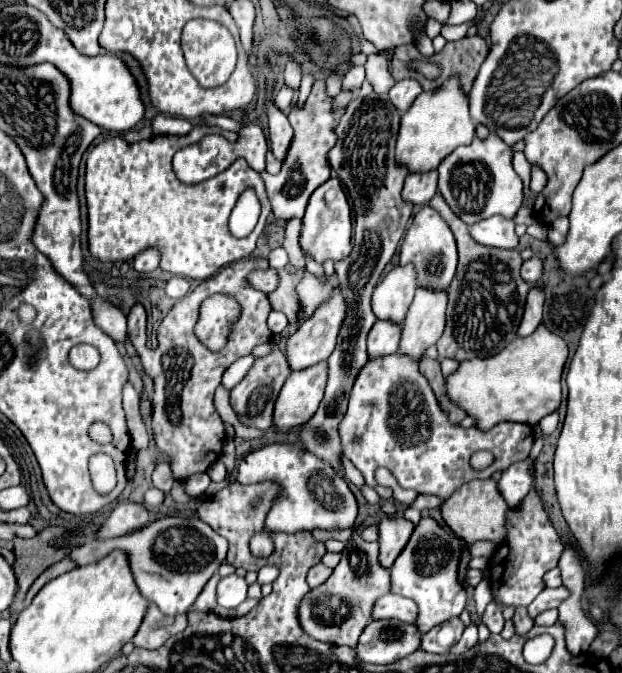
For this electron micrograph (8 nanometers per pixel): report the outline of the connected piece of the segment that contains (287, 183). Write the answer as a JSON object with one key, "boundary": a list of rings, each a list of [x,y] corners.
{"boundary":[[[317,80],[313,84],[313,90],[305,102],[303,108],[293,108],[289,112],[289,122],[295,130],[293,144],[289,148],[289,154],[283,162],[283,168],[277,176],[265,176],[267,194],[273,206],[275,220],[291,220],[291,218],[303,218],[305,206],[309,196],[315,192],[317,186],[321,186],[325,180],[329,180],[331,166],[327,164],[327,152],[335,146],[337,134],[335,126],[339,124],[339,118],[345,110],[333,110],[333,100],[325,94],[325,80]]]}

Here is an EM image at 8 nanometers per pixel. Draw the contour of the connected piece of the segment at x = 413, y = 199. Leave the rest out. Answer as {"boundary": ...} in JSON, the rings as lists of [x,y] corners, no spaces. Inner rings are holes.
{"boundary":[[[437,170],[421,172],[421,174],[409,174],[403,186],[403,200],[407,200],[413,206],[425,206],[437,192]]]}

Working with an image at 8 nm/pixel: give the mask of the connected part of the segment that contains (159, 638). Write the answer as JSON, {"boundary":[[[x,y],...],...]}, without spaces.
{"boundary":[[[149,604],[145,618],[139,626],[139,632],[135,634],[133,642],[137,646],[155,650],[159,648],[167,638],[175,636],[177,632],[183,632],[187,626],[187,618],[185,614],[179,616],[165,616],[155,604]]]}

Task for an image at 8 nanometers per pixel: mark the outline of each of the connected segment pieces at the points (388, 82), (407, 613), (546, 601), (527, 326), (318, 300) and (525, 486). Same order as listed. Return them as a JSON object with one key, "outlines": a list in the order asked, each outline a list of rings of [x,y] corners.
{"outlines":[[[[371,54],[371,56],[367,58],[365,70],[367,70],[367,80],[373,84],[373,90],[375,90],[377,94],[389,92],[391,86],[395,84],[395,80],[391,78],[391,72],[389,72],[387,58],[385,58],[383,54]]],[[[397,594],[381,596],[375,602],[375,608],[371,610],[371,620],[395,618],[395,620],[403,620],[403,622],[413,622],[415,616],[417,616],[415,602],[411,602],[409,598],[397,596]]],[[[559,586],[559,588],[545,588],[537,598],[535,602],[531,604],[531,608],[527,608],[529,616],[535,618],[537,614],[549,610],[549,608],[557,608],[565,598],[569,596],[569,590],[565,586]]],[[[533,286],[527,296],[523,318],[517,330],[518,336],[526,337],[536,330],[543,318],[544,302],[545,293],[537,286]]],[[[305,272],[301,282],[297,284],[297,292],[299,292],[299,316],[297,316],[297,326],[303,324],[303,320],[311,318],[315,314],[315,310],[325,304],[331,298],[331,288],[333,288],[333,280],[327,278],[319,278],[311,272]]],[[[531,458],[519,462],[519,464],[511,464],[511,468],[507,468],[507,472],[501,474],[497,486],[499,486],[499,494],[505,498],[505,502],[513,508],[515,504],[519,504],[527,492],[531,490],[531,472],[527,470],[533,464]]]]}

